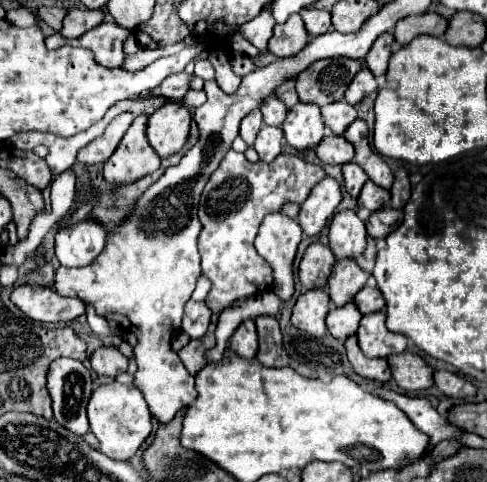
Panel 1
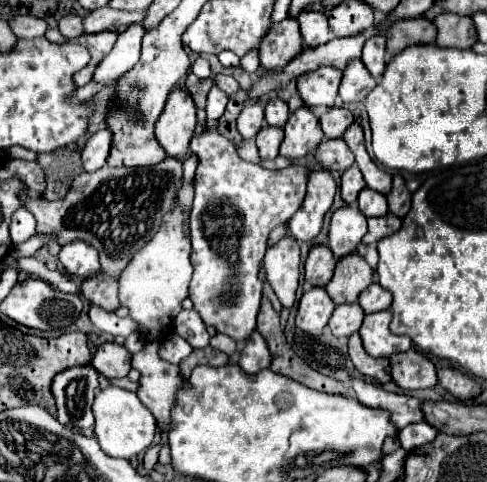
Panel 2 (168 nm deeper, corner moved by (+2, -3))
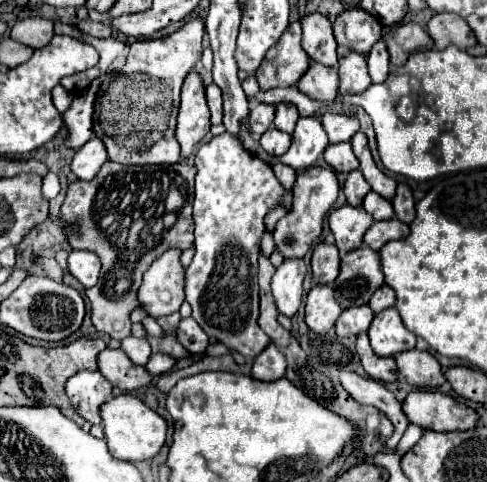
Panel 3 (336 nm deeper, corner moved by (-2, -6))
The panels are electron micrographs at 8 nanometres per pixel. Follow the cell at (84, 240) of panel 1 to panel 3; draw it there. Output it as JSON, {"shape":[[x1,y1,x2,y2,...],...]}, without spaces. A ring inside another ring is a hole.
{"shape":[[72,250,68,258,68,268,84,288,92,288,100,276,100,258,90,250]]}

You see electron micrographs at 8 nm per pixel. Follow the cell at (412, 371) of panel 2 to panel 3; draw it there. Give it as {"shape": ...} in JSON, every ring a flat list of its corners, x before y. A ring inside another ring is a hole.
{"shape":[[406,350,394,356,398,362,398,372,408,380,408,384,418,388,440,388,446,380,440,362,430,352]]}

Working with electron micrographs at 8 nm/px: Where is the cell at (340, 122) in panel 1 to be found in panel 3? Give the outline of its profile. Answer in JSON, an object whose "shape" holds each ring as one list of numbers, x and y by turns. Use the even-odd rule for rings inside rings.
{"shape":[[322,114,322,126,328,132,330,144,346,142,358,132,358,118,344,114]]}

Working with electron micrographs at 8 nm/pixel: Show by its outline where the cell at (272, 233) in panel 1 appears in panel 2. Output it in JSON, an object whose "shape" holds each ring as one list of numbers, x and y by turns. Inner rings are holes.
{"shape":[[284,235,278,243,266,249,264,269,266,279,272,285,282,307,292,307,298,289,300,275,300,247,292,235]]}

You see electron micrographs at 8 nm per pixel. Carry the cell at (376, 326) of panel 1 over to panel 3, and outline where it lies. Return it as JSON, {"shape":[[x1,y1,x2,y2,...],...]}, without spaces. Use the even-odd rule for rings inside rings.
{"shape":[[394,306,374,316,368,336,370,336,372,350,378,356,394,356,398,352,412,350,416,344,416,336,410,330,406,330]]}

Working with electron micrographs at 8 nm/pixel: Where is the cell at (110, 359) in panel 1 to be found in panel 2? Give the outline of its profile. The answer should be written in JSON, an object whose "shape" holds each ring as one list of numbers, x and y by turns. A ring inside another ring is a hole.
{"shape":[[102,343,92,359,92,367,104,377,126,377,130,371,132,355,118,343]]}

